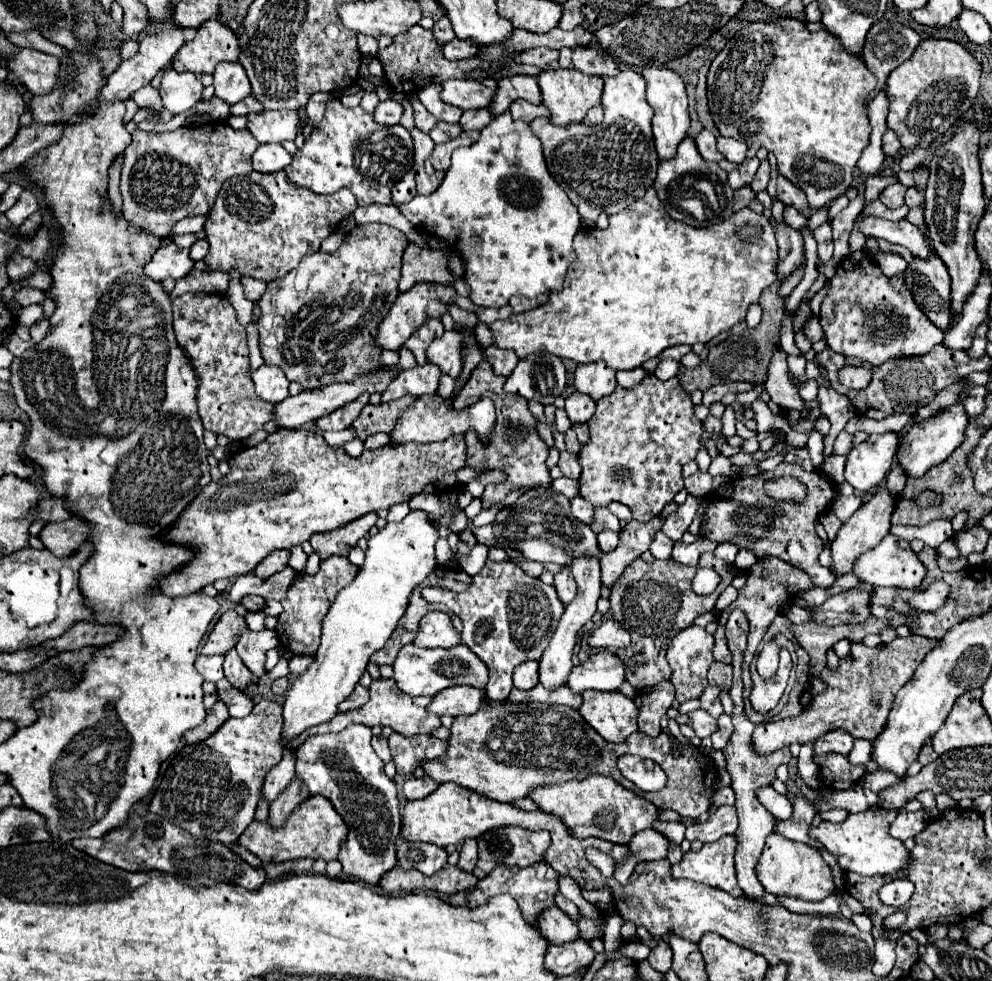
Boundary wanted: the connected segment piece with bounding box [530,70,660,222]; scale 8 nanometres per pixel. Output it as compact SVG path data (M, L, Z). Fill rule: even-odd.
M622 70L618 76L604 78L601 105L602 108L606 108L606 112L604 112L602 124L598 124L594 128L586 126L586 124L556 126L550 122L550 118L536 118L530 124L532 132L540 138L542 146L544 146L544 158L546 158L550 174L564 188L564 192L574 202L574 206L578 208L580 216L586 222L594 222L598 218L598 214L602 214L602 212L606 212L610 216L610 214L624 210L634 200L642 198L644 192L654 184L654 176L656 176L656 168L658 168L660 160L658 160L658 154L654 148L652 128L650 128L654 110L644 100L644 92L646 92L644 78L638 72Z

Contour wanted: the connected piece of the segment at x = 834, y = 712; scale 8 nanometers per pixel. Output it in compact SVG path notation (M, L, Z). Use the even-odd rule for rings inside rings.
M910 634L908 638L898 636L890 644L880 644L876 648L868 648L862 642L854 644L850 654L838 662L838 668L834 670L824 668L820 672L820 680L826 684L826 690L820 692L818 696L812 696L808 708L804 708L794 718L768 720L756 726L752 734L752 748L758 754L766 756L796 742L798 744L814 742L818 736L836 728L850 732L850 736L854 738L864 738L872 742L886 724L896 692L912 678L918 664L934 646L936 646L934 640L914 634Z

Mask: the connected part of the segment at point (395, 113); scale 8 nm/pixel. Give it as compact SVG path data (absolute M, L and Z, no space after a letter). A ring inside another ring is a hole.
M384 100L384 102L380 102L378 106L376 106L376 110L372 112L372 116L374 116L374 120L378 122L378 124L384 124L384 126L394 126L394 124L398 124L400 122L400 118L402 118L402 106L398 104L398 102L394 102L394 100Z

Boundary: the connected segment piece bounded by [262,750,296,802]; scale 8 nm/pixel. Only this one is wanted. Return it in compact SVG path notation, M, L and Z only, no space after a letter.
M284 752L282 754L282 760L268 772L266 780L264 780L264 798L268 802L272 802L284 788L286 784L290 784L290 780L294 778L294 764L296 764L296 756L294 752Z

